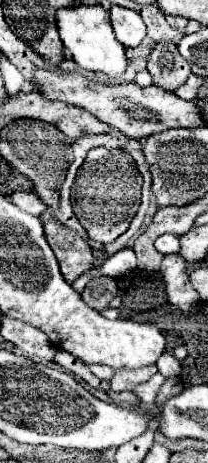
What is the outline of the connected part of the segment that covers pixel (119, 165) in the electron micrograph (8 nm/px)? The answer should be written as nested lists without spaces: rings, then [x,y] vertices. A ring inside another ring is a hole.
[[[93,147],[87,153],[87,159],[79,169],[73,185],[71,203],[75,217],[87,229],[93,241],[105,245],[115,241],[119,235],[123,235],[129,229],[129,223],[135,217],[141,203],[141,185],[143,177],[137,171],[131,153],[109,147]]]

